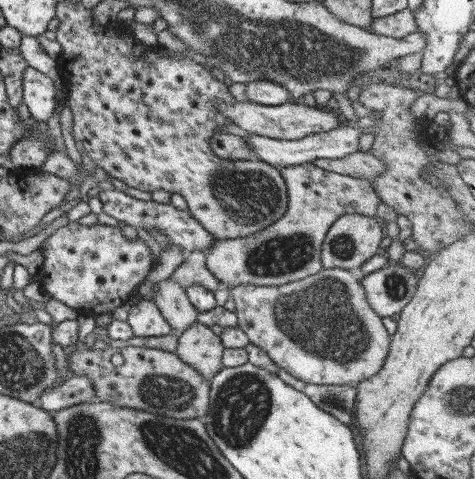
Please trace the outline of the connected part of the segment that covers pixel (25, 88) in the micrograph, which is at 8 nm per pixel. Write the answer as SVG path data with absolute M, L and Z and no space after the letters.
M27 66L22 73L22 99L30 116L46 122L56 109L56 84L48 76Z

